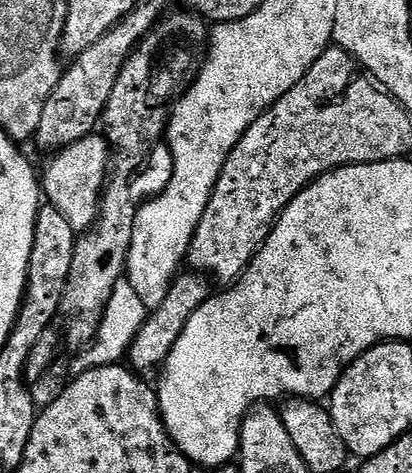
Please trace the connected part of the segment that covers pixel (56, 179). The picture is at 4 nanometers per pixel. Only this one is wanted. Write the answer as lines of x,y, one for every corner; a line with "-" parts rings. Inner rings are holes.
91,135
57,150
54,162
46,169
46,177
41,178
45,200
68,223
72,223
75,234
81,235
97,222
102,203
102,195
108,184
108,166
112,161
112,150
102,135
-
107,177
107,178
106,178

